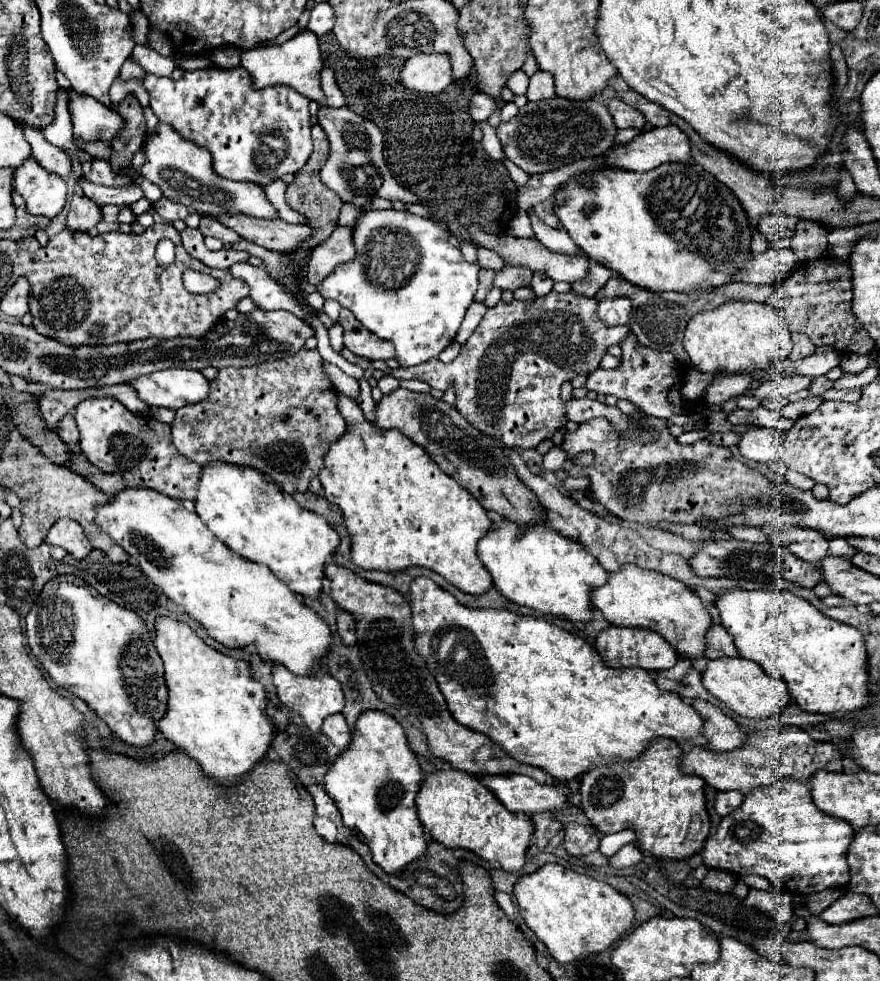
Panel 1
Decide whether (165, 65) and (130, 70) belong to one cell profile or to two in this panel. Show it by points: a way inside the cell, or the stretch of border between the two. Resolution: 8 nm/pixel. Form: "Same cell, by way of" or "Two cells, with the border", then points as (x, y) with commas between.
Two cells, with the border (131, 56), (134, 57), (134, 60), (137, 63), (139, 63), (139, 65), (141, 65), (143, 69), (146, 69), (146, 72), (148, 74)

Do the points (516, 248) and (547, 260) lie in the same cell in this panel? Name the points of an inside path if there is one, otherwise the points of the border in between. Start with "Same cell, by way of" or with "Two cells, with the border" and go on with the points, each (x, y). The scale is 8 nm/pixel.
Same cell, by way of (532, 256)

